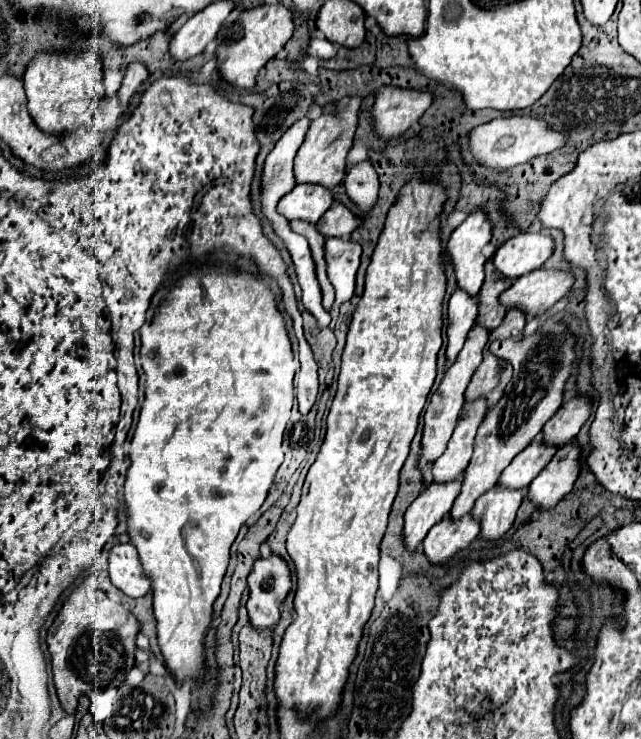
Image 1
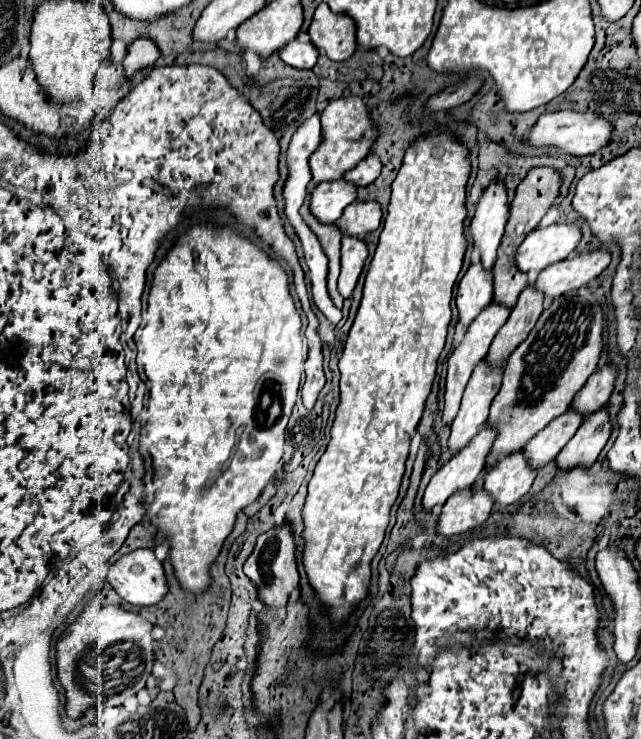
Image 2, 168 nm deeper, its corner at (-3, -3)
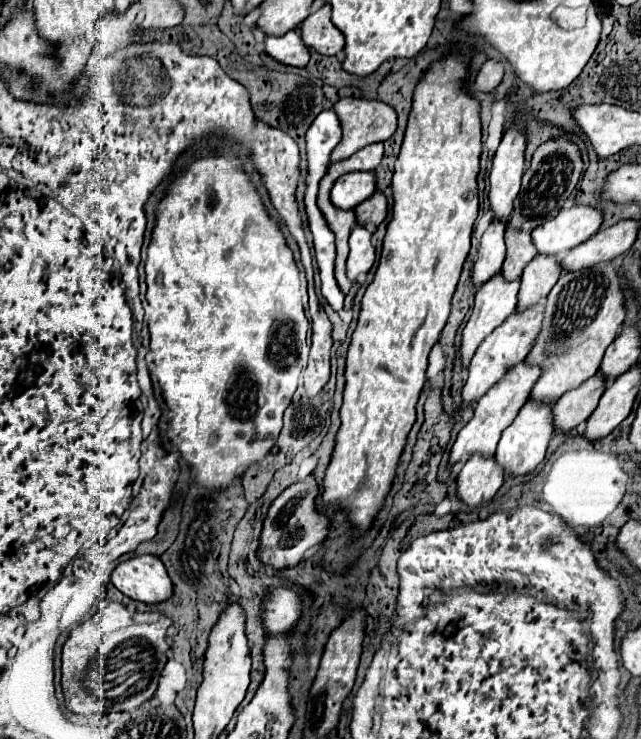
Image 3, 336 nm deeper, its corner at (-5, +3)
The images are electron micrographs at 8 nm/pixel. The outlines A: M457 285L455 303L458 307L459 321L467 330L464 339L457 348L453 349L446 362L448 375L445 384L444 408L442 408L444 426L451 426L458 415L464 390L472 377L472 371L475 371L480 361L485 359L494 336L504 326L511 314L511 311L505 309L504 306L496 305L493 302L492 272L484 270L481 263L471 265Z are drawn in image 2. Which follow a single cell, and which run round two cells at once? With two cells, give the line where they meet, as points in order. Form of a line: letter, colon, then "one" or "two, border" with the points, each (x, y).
A: two, border (492, 302), (479, 313), (467, 329)

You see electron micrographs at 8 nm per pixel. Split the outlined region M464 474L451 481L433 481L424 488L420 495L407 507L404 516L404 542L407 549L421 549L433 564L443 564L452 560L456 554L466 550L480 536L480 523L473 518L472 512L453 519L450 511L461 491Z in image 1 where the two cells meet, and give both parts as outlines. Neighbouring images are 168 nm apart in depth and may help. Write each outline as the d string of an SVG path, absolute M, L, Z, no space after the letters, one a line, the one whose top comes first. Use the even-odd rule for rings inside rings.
M464 474L451 481L433 481L407 507L404 516L404 542L407 549L421 549L423 539L433 525L440 523L450 513L461 491Z
M472 512L453 519L445 514L440 523L433 525L423 539L421 550L433 564L443 564L452 560L456 554L466 550L480 536L480 523Z

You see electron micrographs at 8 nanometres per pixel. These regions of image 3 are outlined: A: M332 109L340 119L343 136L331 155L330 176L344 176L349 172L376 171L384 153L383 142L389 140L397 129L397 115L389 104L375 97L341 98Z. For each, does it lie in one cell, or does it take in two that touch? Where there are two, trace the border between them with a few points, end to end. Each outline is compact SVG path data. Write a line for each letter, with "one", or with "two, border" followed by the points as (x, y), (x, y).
A: two, border (382, 143), (380, 141), (369, 143), (348, 157), (331, 163)

